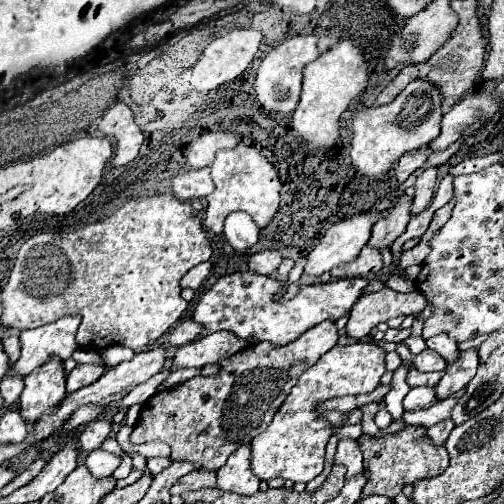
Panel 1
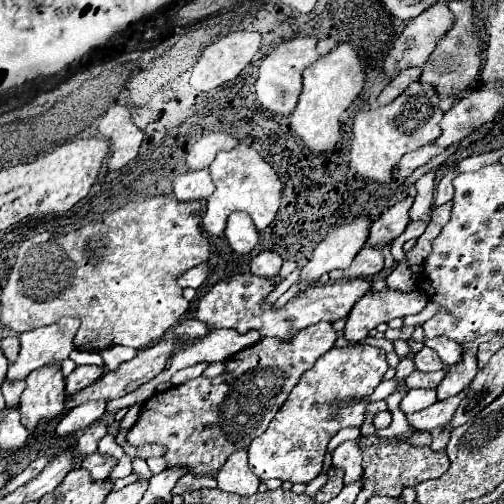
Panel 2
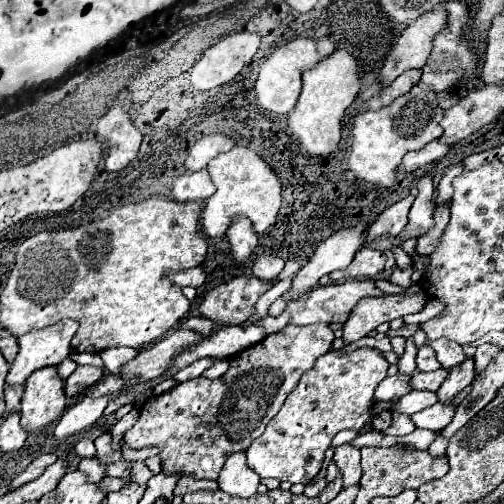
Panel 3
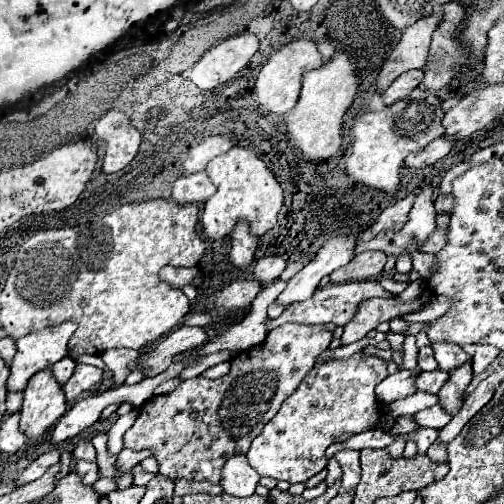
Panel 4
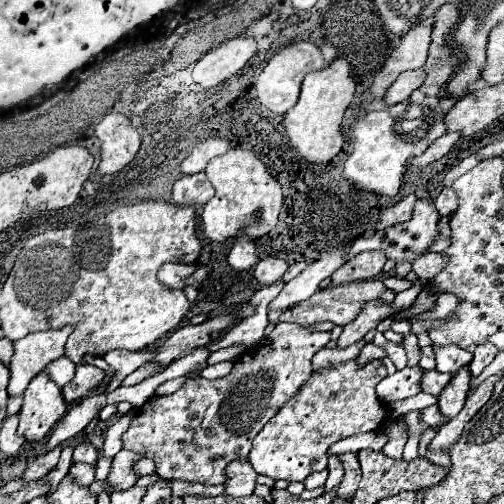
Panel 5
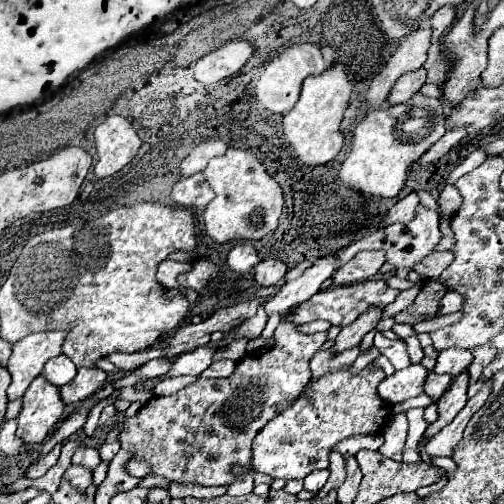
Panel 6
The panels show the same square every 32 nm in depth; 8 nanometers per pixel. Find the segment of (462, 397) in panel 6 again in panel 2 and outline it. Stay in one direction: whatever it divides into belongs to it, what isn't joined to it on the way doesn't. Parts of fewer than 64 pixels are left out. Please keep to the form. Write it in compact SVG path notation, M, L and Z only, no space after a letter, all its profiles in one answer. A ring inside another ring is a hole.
M466 352L464 354L464 360L460 364L454 364L446 378L440 382L440 388L436 390L438 392L438 400L448 400L450 396L456 396L458 392L462 392L476 376L478 368L476 368L476 356Z

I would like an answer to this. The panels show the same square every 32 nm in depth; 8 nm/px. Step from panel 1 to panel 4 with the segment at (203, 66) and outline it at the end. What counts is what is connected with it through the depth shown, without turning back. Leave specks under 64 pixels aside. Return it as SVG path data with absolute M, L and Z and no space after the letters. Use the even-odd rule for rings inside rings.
M236 36L238 40L224 40L210 48L194 66L192 82L202 90L216 88L234 78L258 50L254 36Z

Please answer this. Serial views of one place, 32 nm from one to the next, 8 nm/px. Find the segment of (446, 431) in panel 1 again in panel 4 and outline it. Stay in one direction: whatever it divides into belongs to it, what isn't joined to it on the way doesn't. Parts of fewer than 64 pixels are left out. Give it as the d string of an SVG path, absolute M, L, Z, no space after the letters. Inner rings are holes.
M438 444L438 446L430 446L426 456L432 460L432 462L438 462L438 464L448 464L448 454L446 454L446 446Z

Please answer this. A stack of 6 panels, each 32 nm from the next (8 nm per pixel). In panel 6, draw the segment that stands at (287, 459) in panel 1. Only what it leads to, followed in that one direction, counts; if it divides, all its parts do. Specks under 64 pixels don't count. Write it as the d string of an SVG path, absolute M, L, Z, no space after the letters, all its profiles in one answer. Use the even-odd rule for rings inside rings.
M344 368L314 382L312 388L306 388L298 404L292 404L282 416L270 420L254 438L254 470L284 480L306 478L316 468L328 468L332 448L344 438L356 434L380 434L390 418L388 404L378 396L378 384L384 378L386 374L382 370L364 368L360 374L350 376Z

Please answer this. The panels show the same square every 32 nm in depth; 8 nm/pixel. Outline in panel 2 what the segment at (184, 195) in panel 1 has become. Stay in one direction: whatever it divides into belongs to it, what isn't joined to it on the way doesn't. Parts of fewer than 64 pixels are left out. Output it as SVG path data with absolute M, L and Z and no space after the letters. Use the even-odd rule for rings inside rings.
M192 170L174 178L174 198L176 200L204 200L214 192L214 182L206 170Z

